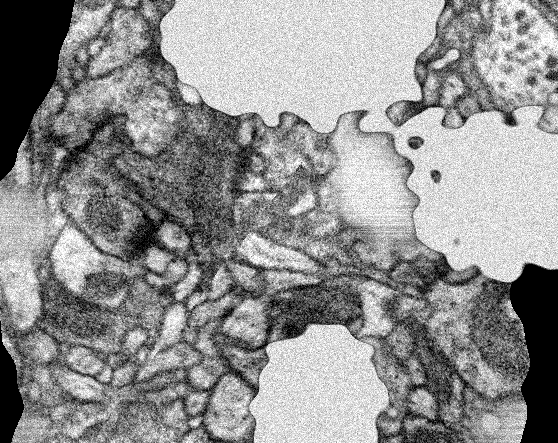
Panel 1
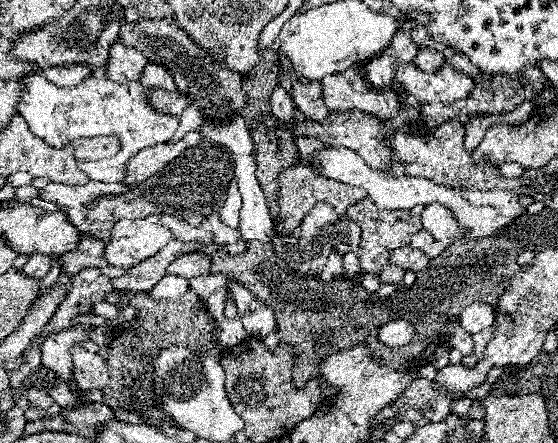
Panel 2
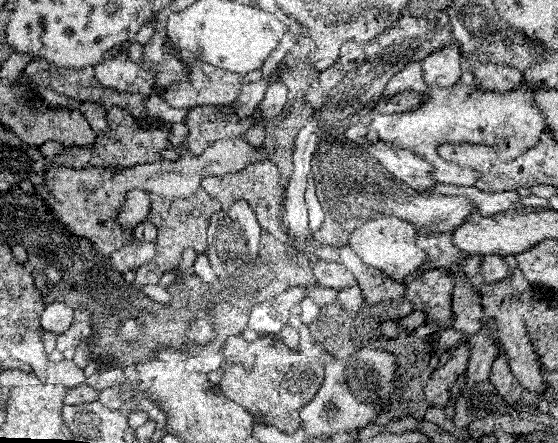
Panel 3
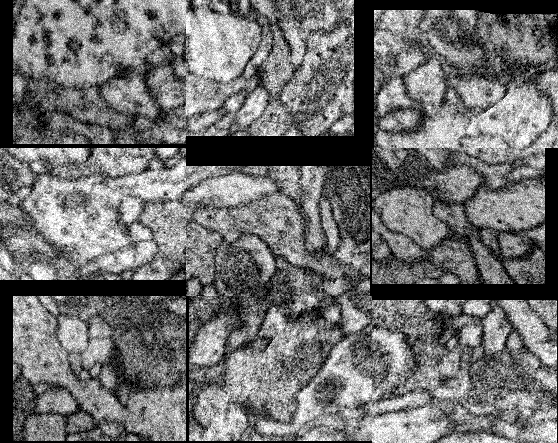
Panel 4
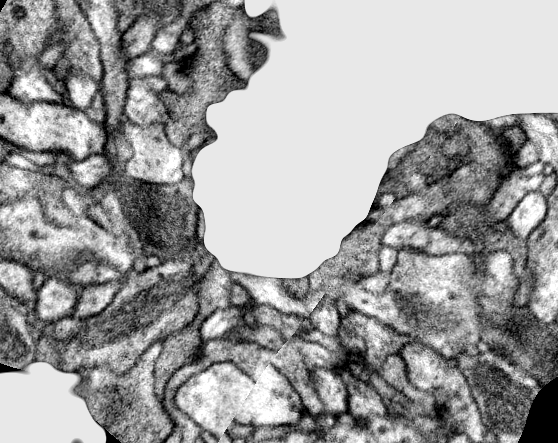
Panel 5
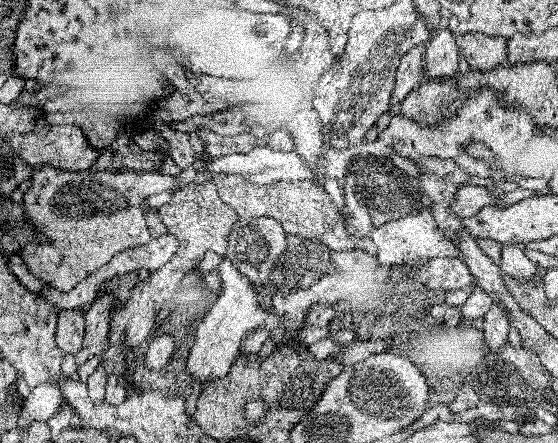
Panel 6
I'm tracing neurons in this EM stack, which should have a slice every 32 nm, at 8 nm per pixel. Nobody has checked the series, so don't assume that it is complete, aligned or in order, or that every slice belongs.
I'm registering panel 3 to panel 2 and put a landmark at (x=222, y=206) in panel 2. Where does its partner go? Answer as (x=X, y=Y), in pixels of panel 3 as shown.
(x=322, y=207)

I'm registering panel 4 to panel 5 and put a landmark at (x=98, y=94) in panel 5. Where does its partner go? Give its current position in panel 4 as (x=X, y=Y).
(x=497, y=250)

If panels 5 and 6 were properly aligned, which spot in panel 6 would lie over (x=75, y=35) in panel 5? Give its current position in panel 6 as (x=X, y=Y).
(x=545, y=308)

